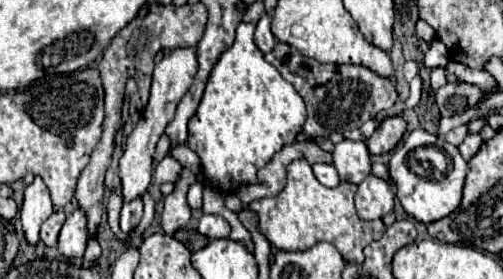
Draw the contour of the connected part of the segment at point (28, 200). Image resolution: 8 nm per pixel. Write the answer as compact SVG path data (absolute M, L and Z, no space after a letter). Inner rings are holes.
M37 176L35 182L27 186L25 200L21 206L21 222L23 222L23 230L25 230L25 240L31 246L35 246L39 242L39 228L51 214L53 214L51 196L49 196L43 180L39 180L39 176Z

